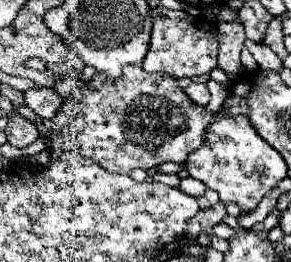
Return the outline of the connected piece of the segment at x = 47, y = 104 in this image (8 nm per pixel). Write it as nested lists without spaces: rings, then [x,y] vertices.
[[[30,89],[24,93],[26,105],[40,115],[42,119],[52,119],[58,111],[58,107],[62,105],[62,97],[56,95],[52,89]]]

